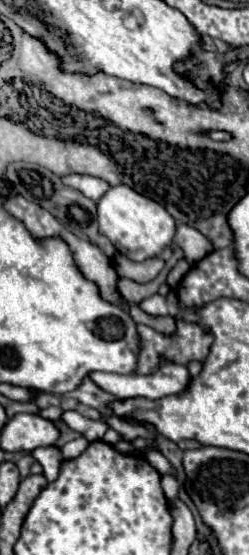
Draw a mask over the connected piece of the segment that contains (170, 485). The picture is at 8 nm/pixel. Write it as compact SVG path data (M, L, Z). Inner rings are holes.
M163 476L161 478L161 486L163 486L167 498L177 498L179 496L181 486L173 476Z

